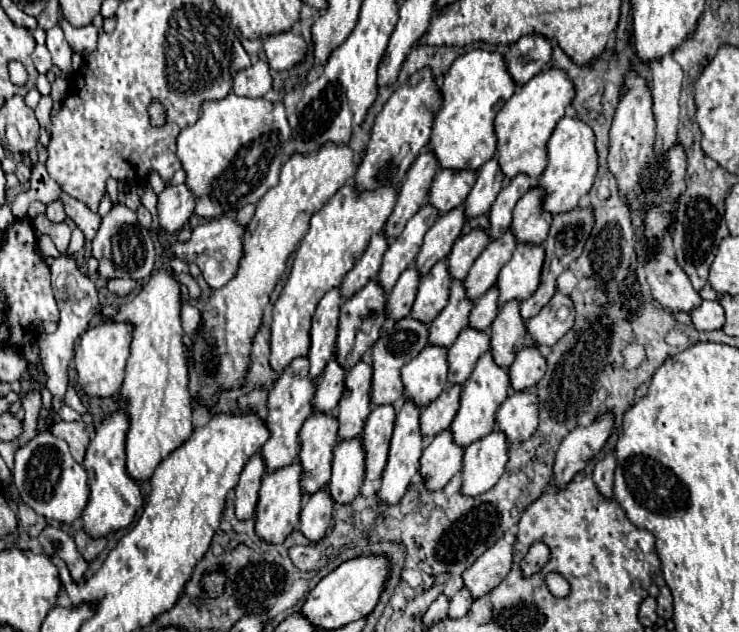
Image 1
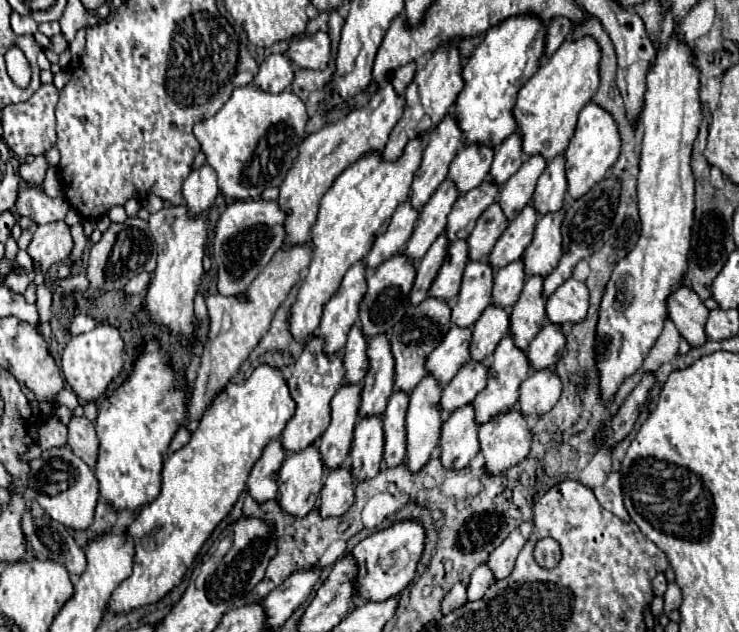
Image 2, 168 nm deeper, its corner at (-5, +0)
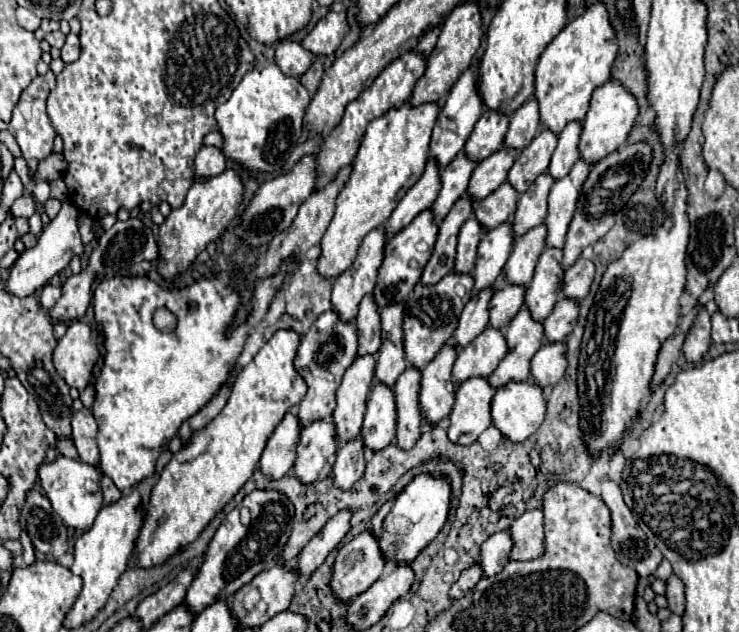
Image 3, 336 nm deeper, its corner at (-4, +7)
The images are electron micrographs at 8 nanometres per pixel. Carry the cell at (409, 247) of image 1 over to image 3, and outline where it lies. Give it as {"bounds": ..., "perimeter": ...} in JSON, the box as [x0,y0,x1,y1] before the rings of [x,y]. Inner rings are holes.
{"bounds":[432,152,476,224],"perimeter":[[[460,152],[444,170],[442,170],[442,188],[440,194],[436,198],[436,202],[432,204],[432,212],[436,222],[440,224],[442,218],[450,212],[452,204],[462,198],[466,194],[470,176],[476,168],[476,162],[472,158],[466,156],[466,152]]]}

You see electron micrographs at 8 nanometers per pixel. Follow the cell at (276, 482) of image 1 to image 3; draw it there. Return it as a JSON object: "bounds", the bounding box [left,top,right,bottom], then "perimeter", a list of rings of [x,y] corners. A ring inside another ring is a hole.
{"bounds":[294,420,336,482],"perimeter":[[[316,420],[304,426],[298,444],[298,458],[294,462],[294,474],[302,482],[326,478],[336,462],[336,448],[336,424],[332,420]]]}

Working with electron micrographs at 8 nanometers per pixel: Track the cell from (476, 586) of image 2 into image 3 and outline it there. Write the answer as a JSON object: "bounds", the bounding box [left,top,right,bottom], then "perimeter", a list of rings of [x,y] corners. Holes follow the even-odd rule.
{"bounds":[480,528,512,576],"perimeter":[[[508,528],[492,534],[482,544],[480,550],[480,566],[484,568],[484,576],[498,574],[510,560],[510,550],[512,550],[512,536]]]}

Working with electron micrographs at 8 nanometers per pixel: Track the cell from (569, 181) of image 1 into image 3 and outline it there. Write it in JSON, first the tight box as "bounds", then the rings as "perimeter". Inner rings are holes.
{"bounds":[580,80,638,164],"perimeter":[[[608,80],[606,84],[598,86],[592,94],[590,110],[582,122],[582,126],[584,126],[582,138],[580,138],[582,158],[590,164],[596,164],[600,158],[618,150],[620,144],[626,142],[626,136],[632,130],[636,118],[638,118],[638,100],[618,80]]]}

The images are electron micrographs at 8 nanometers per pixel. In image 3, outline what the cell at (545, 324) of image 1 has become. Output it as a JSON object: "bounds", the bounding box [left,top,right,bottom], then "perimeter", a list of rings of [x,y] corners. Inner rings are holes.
{"bounds":[564,256,596,300],"perimeter":[[[580,256],[564,272],[564,296],[582,300],[588,294],[588,290],[590,290],[590,284],[594,280],[594,272],[596,272],[594,262]]]}

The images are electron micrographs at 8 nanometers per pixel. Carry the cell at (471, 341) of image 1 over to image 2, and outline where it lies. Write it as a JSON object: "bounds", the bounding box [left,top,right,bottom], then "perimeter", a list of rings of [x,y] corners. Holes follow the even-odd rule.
{"bounds":[469,305,509,361],"perimeter":[[[489,305],[473,325],[473,337],[469,345],[471,361],[487,361],[497,343],[509,333],[509,313],[495,305]]]}

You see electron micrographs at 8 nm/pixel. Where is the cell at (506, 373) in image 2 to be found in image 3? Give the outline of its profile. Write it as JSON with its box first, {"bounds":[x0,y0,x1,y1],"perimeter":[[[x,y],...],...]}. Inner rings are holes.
{"bounds":[488,306,544,388],"perimeter":[[[522,306],[522,310],[506,328],[506,340],[508,354],[488,378],[494,388],[500,388],[510,380],[520,382],[530,376],[530,360],[544,344],[544,326],[532,318],[526,306]]]}

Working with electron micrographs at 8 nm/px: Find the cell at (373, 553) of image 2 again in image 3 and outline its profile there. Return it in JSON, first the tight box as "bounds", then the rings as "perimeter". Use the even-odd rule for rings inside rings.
{"bounds":[372,472,452,564],"perimeter":[[[424,472],[418,474],[402,492],[390,498],[372,518],[372,532],[376,538],[380,538],[384,556],[388,560],[398,560],[400,564],[412,562],[446,524],[450,512],[450,496],[452,488],[448,476],[432,476],[430,472]]]}

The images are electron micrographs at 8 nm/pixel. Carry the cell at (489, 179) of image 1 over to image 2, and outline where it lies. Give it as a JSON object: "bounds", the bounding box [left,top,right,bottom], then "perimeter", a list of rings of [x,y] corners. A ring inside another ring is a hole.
{"bounds":[489,133,525,187],"perimeter":[[[513,133],[495,151],[495,159],[493,159],[493,165],[489,171],[491,181],[497,187],[501,187],[511,175],[517,173],[517,169],[523,165],[523,161],[525,161],[525,155],[521,153],[521,139],[517,137],[517,133]]]}

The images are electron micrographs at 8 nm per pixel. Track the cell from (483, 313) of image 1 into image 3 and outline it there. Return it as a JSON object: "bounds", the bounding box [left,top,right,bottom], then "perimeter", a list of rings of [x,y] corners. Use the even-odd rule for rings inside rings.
{"bounds":[504,222,548,286],"perimeter":[[[542,222],[516,240],[514,250],[504,266],[504,274],[508,282],[524,284],[524,286],[532,282],[538,256],[546,248],[546,234],[548,234],[548,228]]]}

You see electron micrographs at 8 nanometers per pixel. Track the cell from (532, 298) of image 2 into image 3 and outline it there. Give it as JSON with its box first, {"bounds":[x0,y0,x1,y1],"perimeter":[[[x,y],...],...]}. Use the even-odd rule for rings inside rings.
{"bounds":[526,248,562,320],"perimeter":[[[546,248],[536,264],[534,278],[526,292],[526,306],[532,310],[532,318],[544,320],[554,304],[562,298],[562,250]]]}

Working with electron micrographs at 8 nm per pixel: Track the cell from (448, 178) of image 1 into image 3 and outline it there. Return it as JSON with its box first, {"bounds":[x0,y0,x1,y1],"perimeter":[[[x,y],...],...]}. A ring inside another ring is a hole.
{"bounds":[464,108,508,160],"perimeter":[[[488,108],[476,122],[474,132],[464,146],[464,152],[474,160],[482,160],[488,154],[492,154],[492,150],[500,150],[506,132],[508,132],[508,116]]]}

